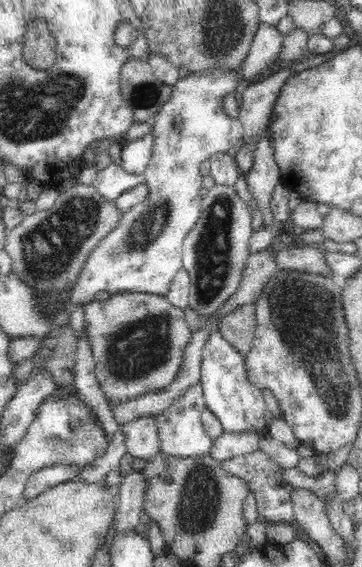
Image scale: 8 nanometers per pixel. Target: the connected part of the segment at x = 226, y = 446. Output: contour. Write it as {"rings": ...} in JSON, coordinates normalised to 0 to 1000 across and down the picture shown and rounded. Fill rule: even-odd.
{"rings":[[[619,760],[588,778],[588,785],[572,801],[599,815],[613,815],[649,804],[688,804],[699,795],[715,794],[715,774],[721,772],[704,762],[641,765]]]}

